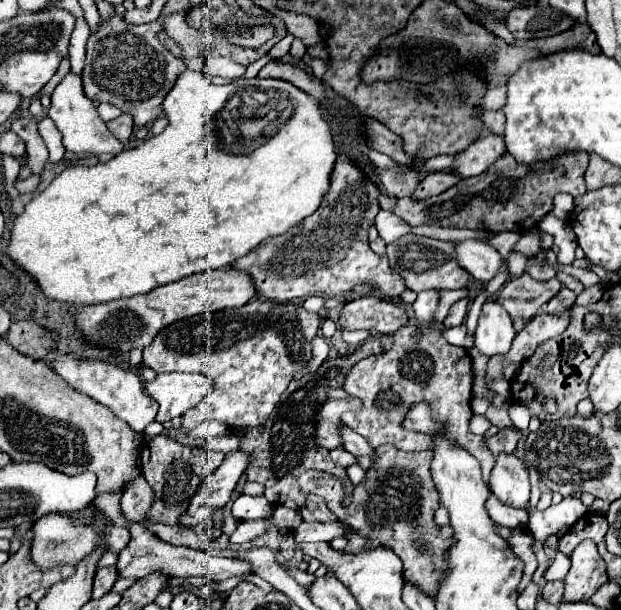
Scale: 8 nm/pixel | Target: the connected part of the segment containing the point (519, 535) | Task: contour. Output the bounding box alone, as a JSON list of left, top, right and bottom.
[508,527,536,593]

